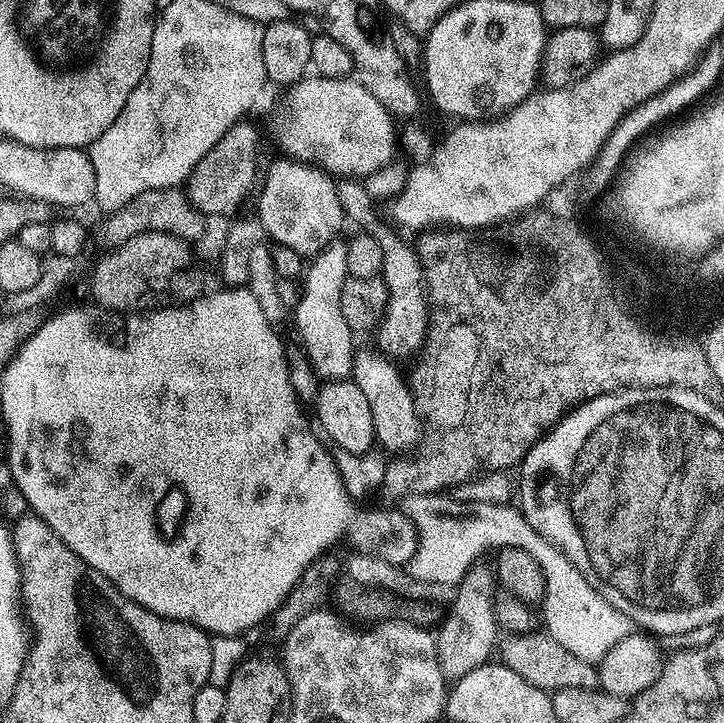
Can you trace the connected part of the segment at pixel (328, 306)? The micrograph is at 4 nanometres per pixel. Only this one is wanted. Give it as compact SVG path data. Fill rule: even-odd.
M337 238L311 257L302 277L300 300L294 309L296 315L296 336L300 339L303 355L313 371L324 382L337 382L351 377L354 334L342 318L342 286L348 281L346 270L347 243Z

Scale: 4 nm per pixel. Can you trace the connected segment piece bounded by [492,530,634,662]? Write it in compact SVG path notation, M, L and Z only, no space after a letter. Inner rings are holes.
M538 530L532 531L532 540L492 540L496 550L502 548L521 548L538 562L544 575L544 599L542 601L542 622L548 626L547 635L552 637L558 646L570 650L570 654L583 660L599 662L609 650L618 646L622 638L626 638L634 630L634 625L622 610L610 606L606 598L593 584L579 572L566 558L566 554L559 552L552 543ZM544 608L544 612L543 612Z

